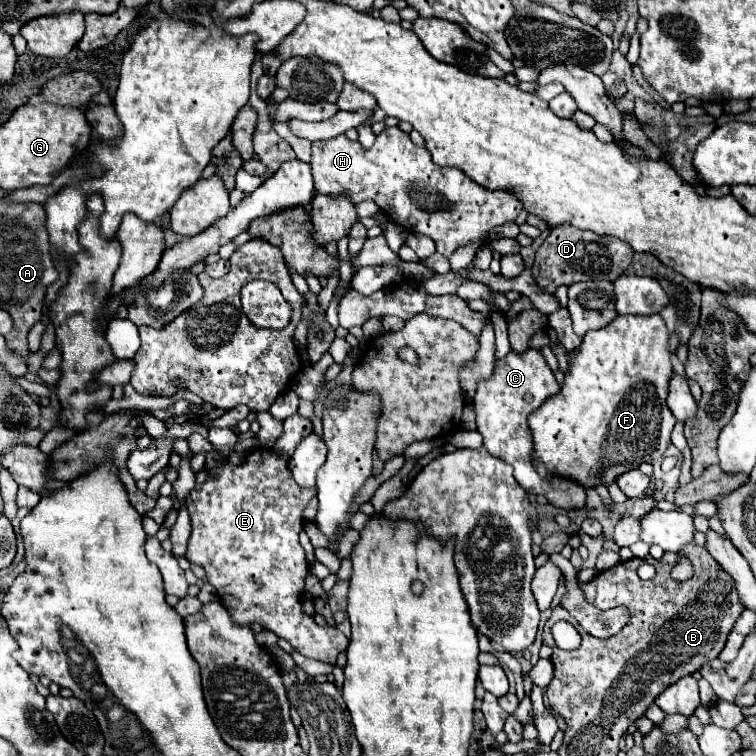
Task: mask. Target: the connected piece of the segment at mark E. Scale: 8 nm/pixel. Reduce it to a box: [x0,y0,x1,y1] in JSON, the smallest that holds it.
[185,447,349,665]

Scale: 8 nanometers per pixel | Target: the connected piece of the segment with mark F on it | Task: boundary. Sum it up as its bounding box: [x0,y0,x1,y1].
[527,315,675,489]

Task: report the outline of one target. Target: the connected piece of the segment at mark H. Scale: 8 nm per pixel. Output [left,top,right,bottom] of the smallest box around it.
[311,127,523,257]

